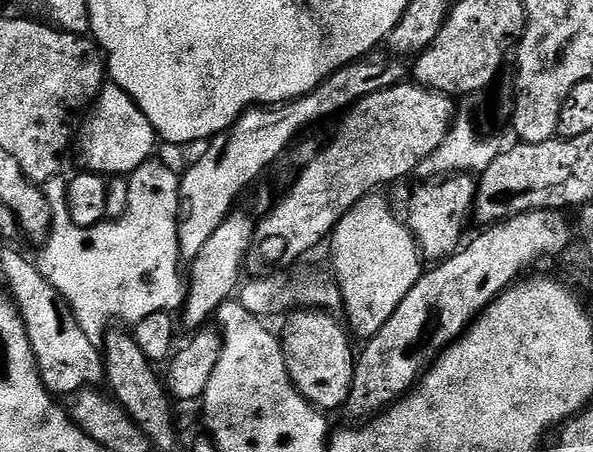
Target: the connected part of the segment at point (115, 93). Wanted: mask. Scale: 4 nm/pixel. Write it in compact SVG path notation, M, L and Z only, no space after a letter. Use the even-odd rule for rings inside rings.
M108 83L101 88L90 112L83 118L78 129L78 145L80 141L80 161L85 170L90 173L109 175L127 175L132 173L142 163L146 163L153 156L158 142L156 128L146 119L146 115L136 106L132 96L115 83Z

